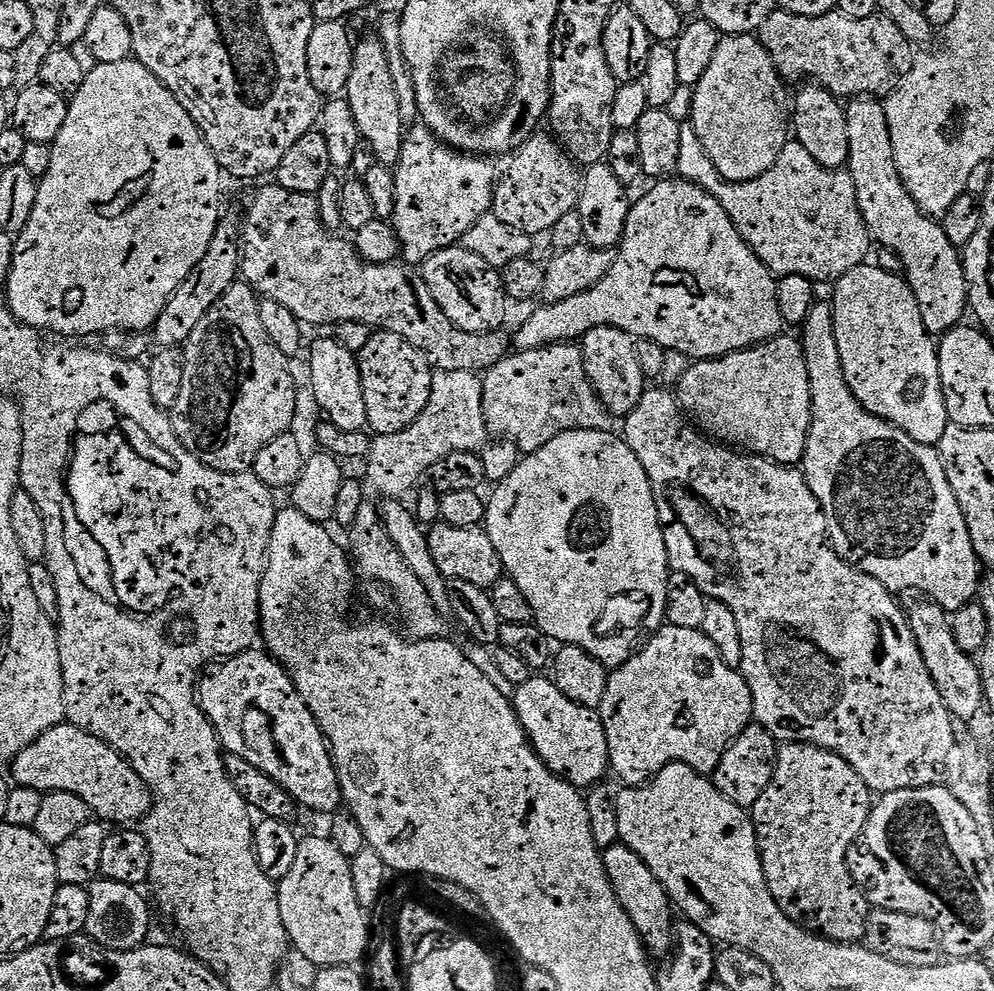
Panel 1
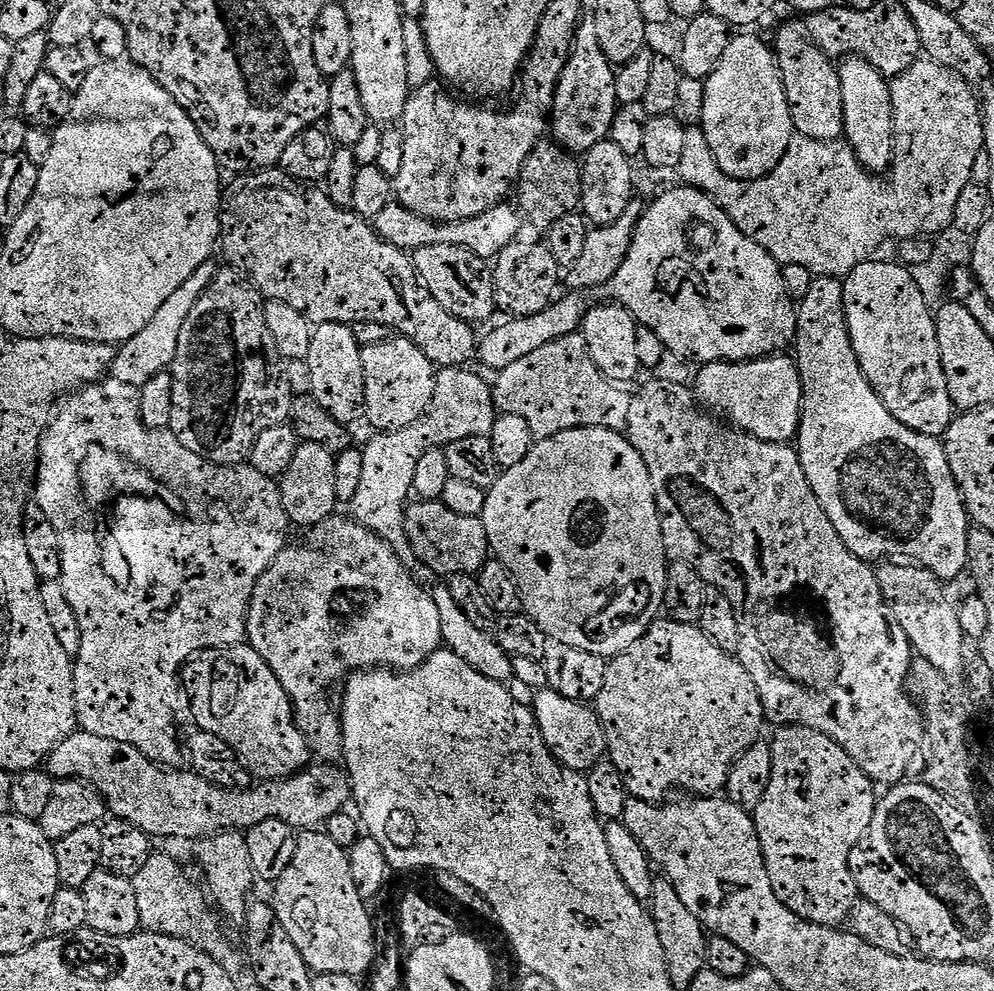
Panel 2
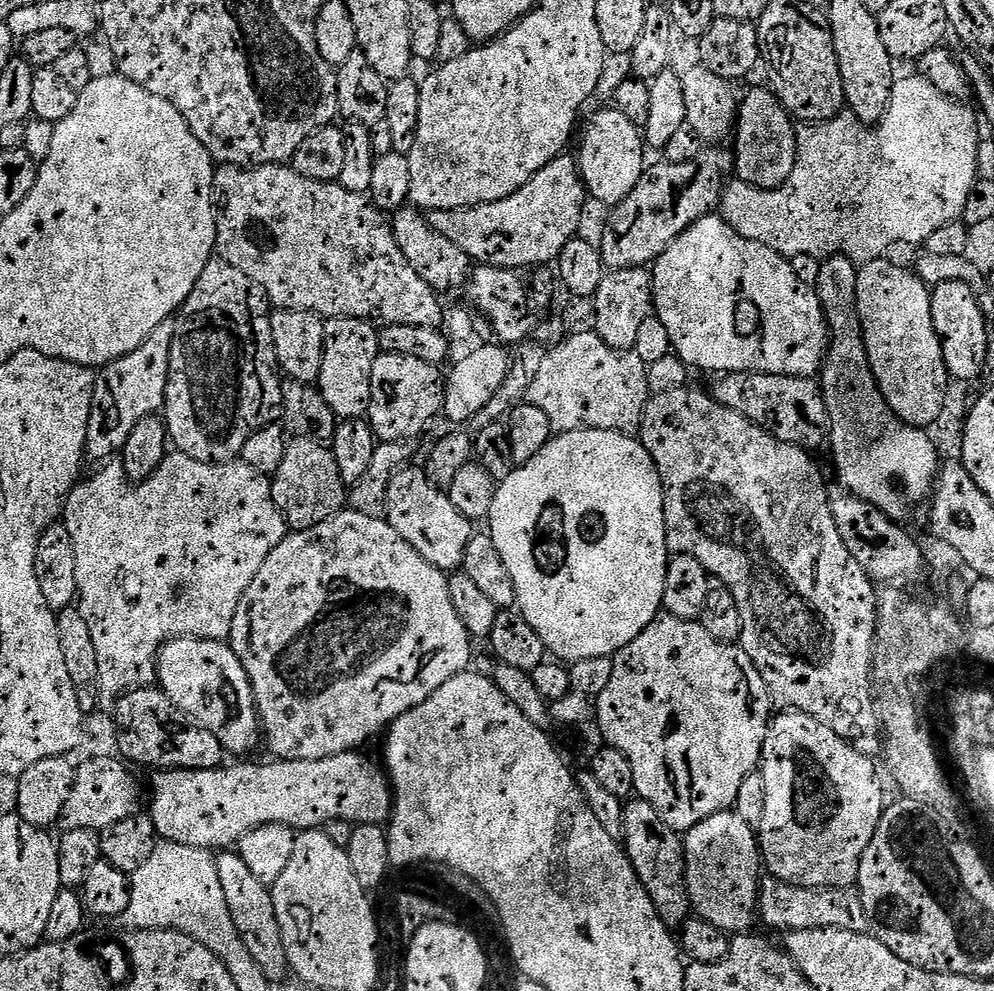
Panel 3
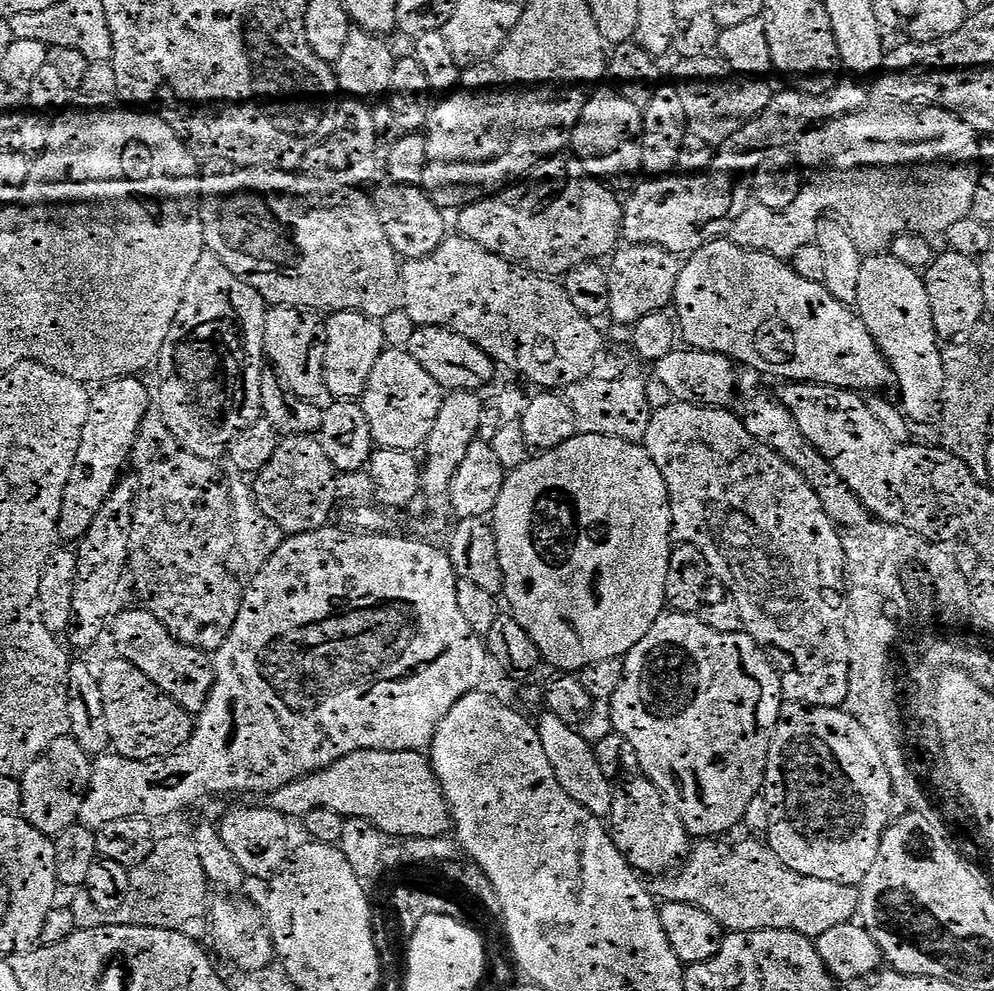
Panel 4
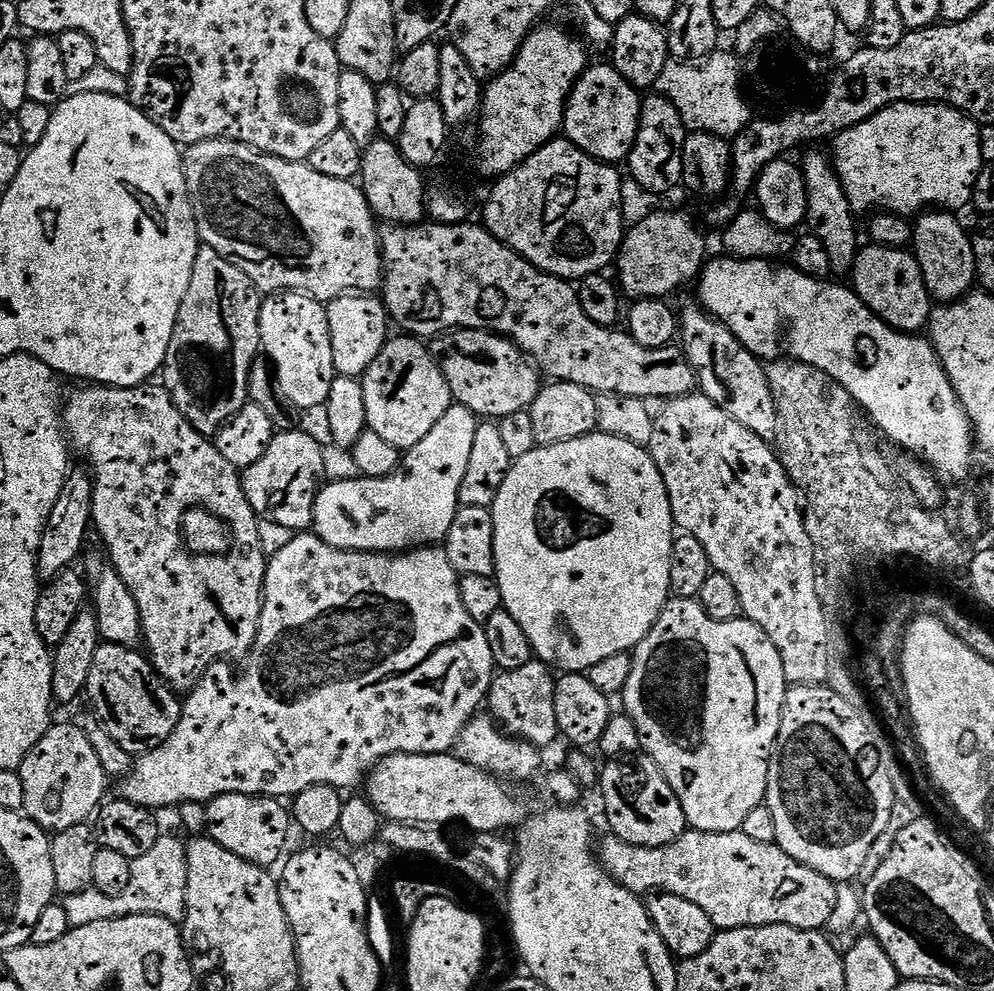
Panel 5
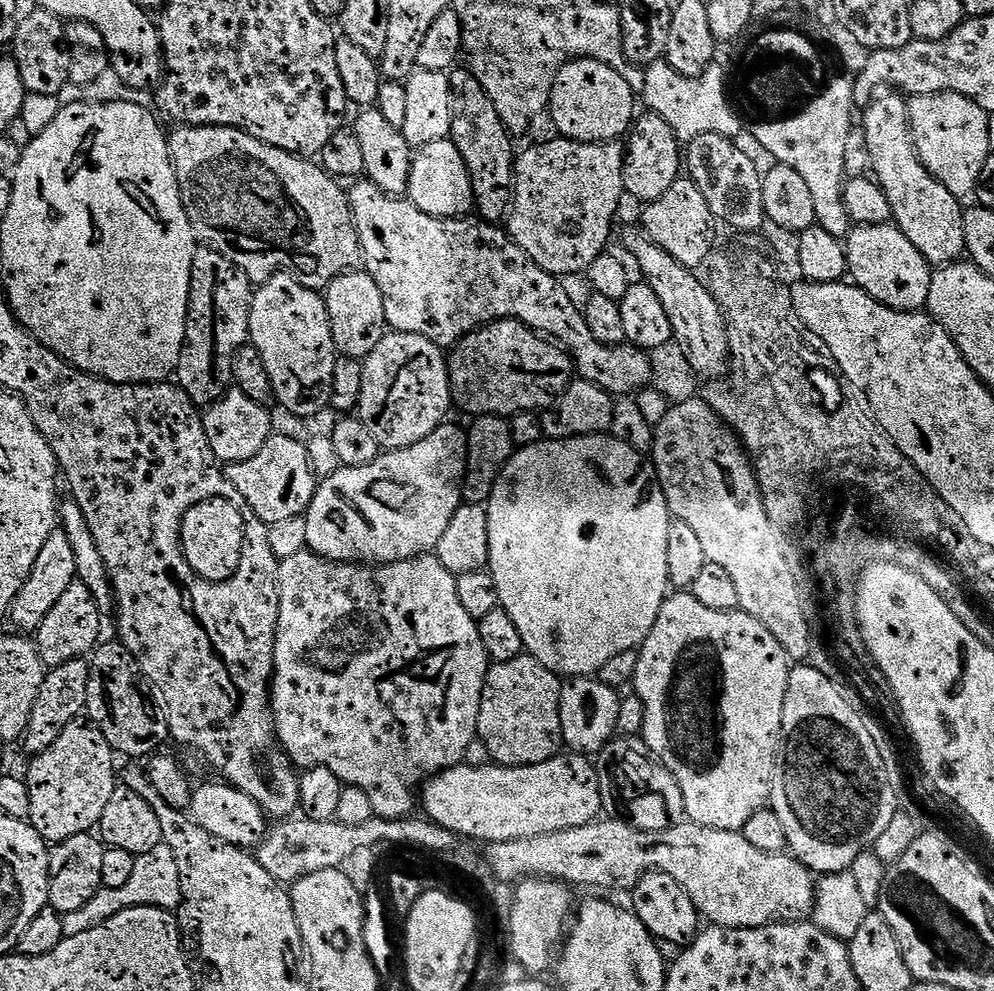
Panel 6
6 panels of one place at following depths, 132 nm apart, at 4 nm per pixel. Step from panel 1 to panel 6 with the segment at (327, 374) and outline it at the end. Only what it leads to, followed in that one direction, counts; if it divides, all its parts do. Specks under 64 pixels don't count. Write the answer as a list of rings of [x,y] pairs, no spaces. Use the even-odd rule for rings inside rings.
[[[349,270],[335,276],[327,285],[326,299],[332,322],[332,333],[337,349],[345,356],[363,358],[368,356],[386,334],[386,306],[378,282],[366,270]]]

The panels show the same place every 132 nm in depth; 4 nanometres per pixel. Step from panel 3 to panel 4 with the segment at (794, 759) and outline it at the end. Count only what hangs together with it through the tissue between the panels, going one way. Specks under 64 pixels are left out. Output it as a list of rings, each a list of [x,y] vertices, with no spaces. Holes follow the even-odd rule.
[[[785,699],[772,731],[762,799],[770,814],[768,849],[791,872],[831,884],[859,885],[884,837],[888,811],[894,807],[890,775],[878,749],[839,703],[818,704]]]

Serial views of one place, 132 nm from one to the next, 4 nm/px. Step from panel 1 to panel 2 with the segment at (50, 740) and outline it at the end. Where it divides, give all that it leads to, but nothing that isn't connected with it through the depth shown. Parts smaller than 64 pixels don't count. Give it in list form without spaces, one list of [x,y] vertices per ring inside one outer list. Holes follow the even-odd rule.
[[[77,730],[70,738],[63,740],[46,761],[49,776],[56,780],[84,780],[91,784],[98,790],[107,811],[115,819],[128,820],[138,830],[153,838],[177,836],[180,840],[199,842],[225,830],[247,830],[258,826],[258,822],[267,820],[286,822],[286,826],[297,830],[316,830],[327,824],[332,815],[345,811],[352,800],[352,784],[348,781],[347,771],[343,767],[323,762],[309,766],[303,772],[284,780],[266,780],[239,790],[214,786],[191,770],[175,772],[176,770],[175,767],[161,766],[155,760],[146,758],[146,754],[126,742],[114,742],[114,738],[98,738],[98,734],[83,730]]]

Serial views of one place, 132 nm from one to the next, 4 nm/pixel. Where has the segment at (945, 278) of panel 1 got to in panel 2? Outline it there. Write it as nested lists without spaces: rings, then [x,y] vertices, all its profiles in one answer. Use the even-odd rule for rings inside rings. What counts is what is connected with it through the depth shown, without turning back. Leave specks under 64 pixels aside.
[[[848,58],[839,65],[842,82],[842,110],[844,111],[843,139],[854,150],[858,162],[873,174],[891,169],[895,154],[895,108],[891,104],[891,83],[870,62]]]

